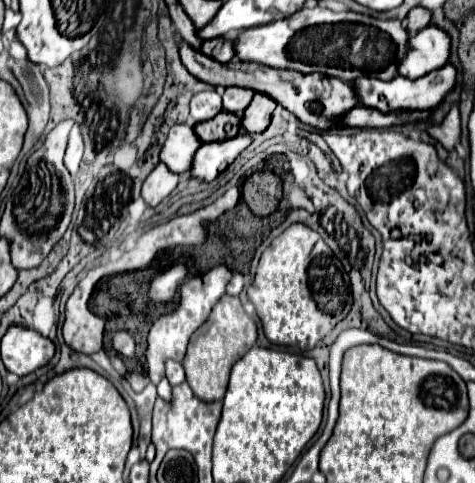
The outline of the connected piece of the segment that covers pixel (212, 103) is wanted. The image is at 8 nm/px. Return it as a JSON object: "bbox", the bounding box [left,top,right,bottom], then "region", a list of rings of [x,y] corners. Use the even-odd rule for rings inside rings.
{"bbox":[191,91,221,123],"region":[[[203,91],[191,99],[191,119],[195,123],[213,119],[221,111],[221,91]]]}

